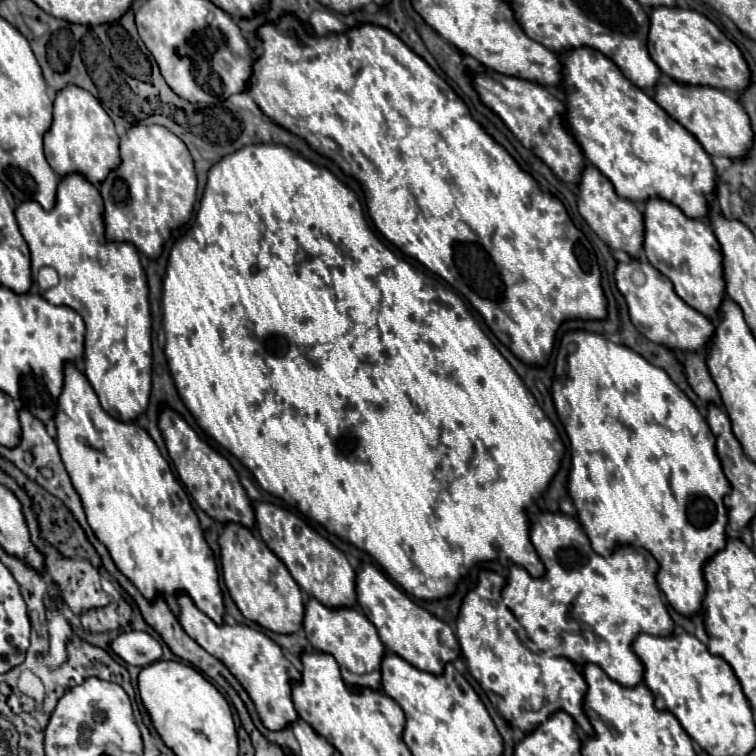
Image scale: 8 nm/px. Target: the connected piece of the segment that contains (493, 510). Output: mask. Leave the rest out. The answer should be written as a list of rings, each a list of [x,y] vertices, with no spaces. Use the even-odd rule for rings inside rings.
[[[248,145],[210,169],[196,223],[188,235],[174,243],[170,253],[172,265],[168,259],[162,313],[166,359],[174,385],[200,429],[248,467],[266,493],[280,497],[302,515],[326,527],[328,533],[368,553],[394,583],[416,599],[436,601],[450,597],[462,579],[462,565],[464,577],[468,577],[476,563],[498,557],[524,567],[532,577],[544,577],[544,563],[530,541],[528,505],[546,493],[560,469],[564,443],[558,429],[510,363],[484,335],[464,301],[434,275],[398,257],[382,243],[370,229],[352,189],[340,183],[328,169],[306,161],[284,145]]]

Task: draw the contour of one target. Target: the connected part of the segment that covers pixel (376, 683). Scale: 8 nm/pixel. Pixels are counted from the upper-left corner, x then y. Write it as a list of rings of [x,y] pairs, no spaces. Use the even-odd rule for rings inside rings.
[[[310,599],[304,615],[304,631],[314,651],[328,653],[336,659],[342,679],[350,691],[380,689],[382,685],[382,657],[386,653],[374,625],[366,621],[358,609],[328,609],[320,601]]]

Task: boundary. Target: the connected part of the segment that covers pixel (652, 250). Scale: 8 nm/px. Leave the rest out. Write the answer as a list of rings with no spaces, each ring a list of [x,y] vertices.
[[[664,199],[646,201],[644,211],[646,259],[672,283],[676,293],[708,319],[720,317],[720,305],[726,299],[726,281],[722,267],[722,249],[712,227],[702,219],[686,217],[676,205]]]

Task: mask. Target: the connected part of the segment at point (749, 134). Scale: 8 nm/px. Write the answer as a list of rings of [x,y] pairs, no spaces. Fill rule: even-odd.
[[[668,79],[656,85],[656,103],[670,117],[674,117],[682,127],[686,127],[710,155],[742,159],[752,149],[754,131],[750,125],[750,117],[744,111],[742,103],[726,91],[706,87],[706,85],[700,85],[700,87],[682,85]]]

